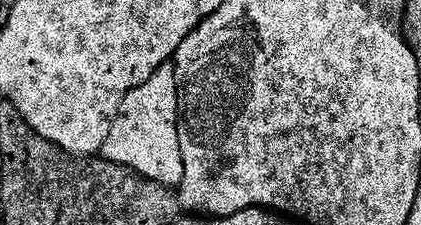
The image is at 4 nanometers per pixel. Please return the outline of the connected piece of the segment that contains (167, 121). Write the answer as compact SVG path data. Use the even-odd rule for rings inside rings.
M171 61L162 64L162 68L158 68L158 72L150 76L150 80L146 80L146 84L131 90L126 100L122 100L122 108L114 120L114 128L110 128L110 136L106 140L102 154L109 162L130 168L135 174L141 174L144 178L154 180L163 186L176 188L184 178L184 161L180 147L181 133L180 88L176 81L176 63Z

